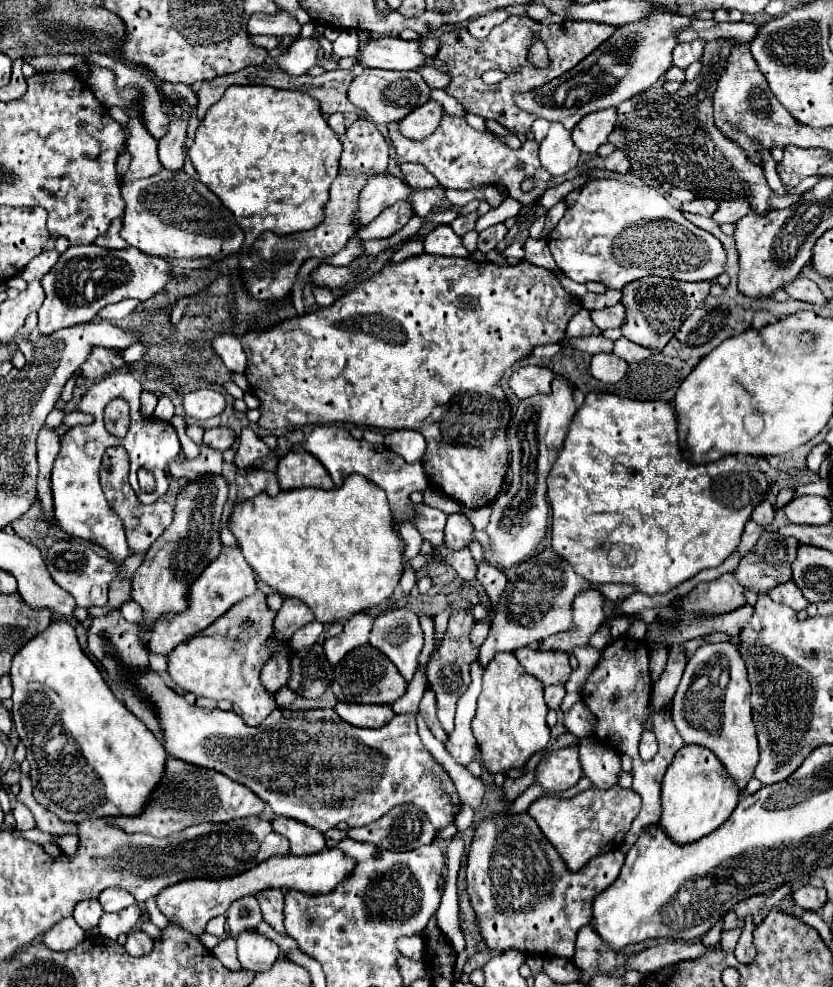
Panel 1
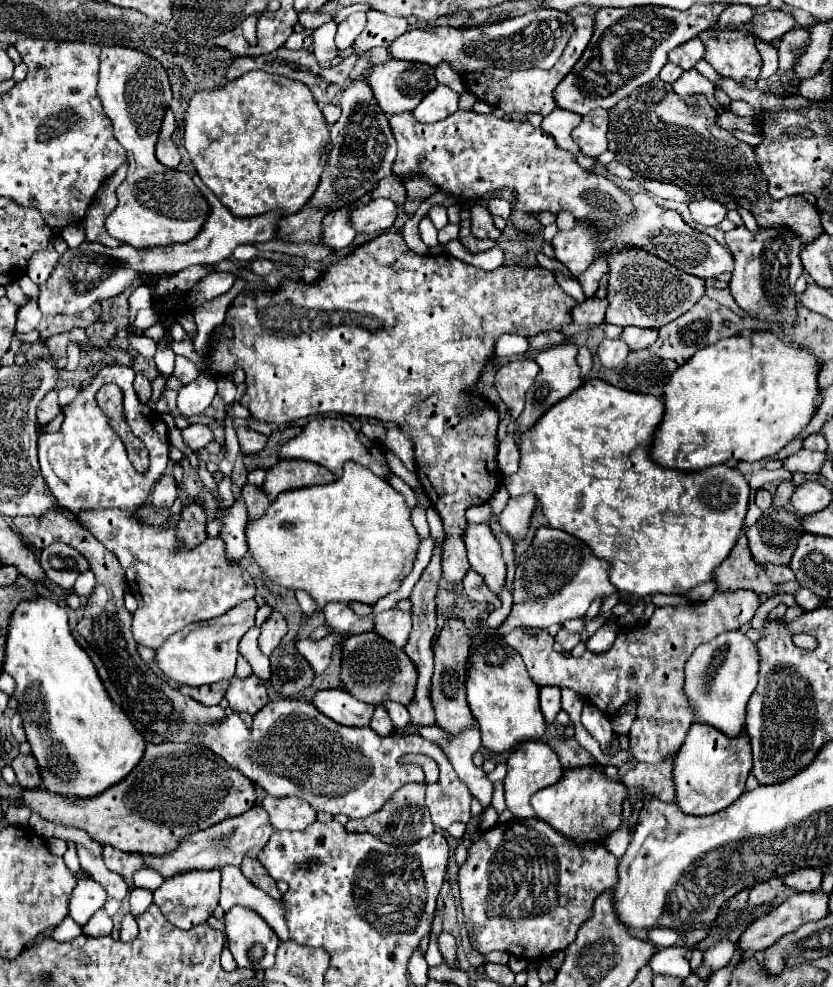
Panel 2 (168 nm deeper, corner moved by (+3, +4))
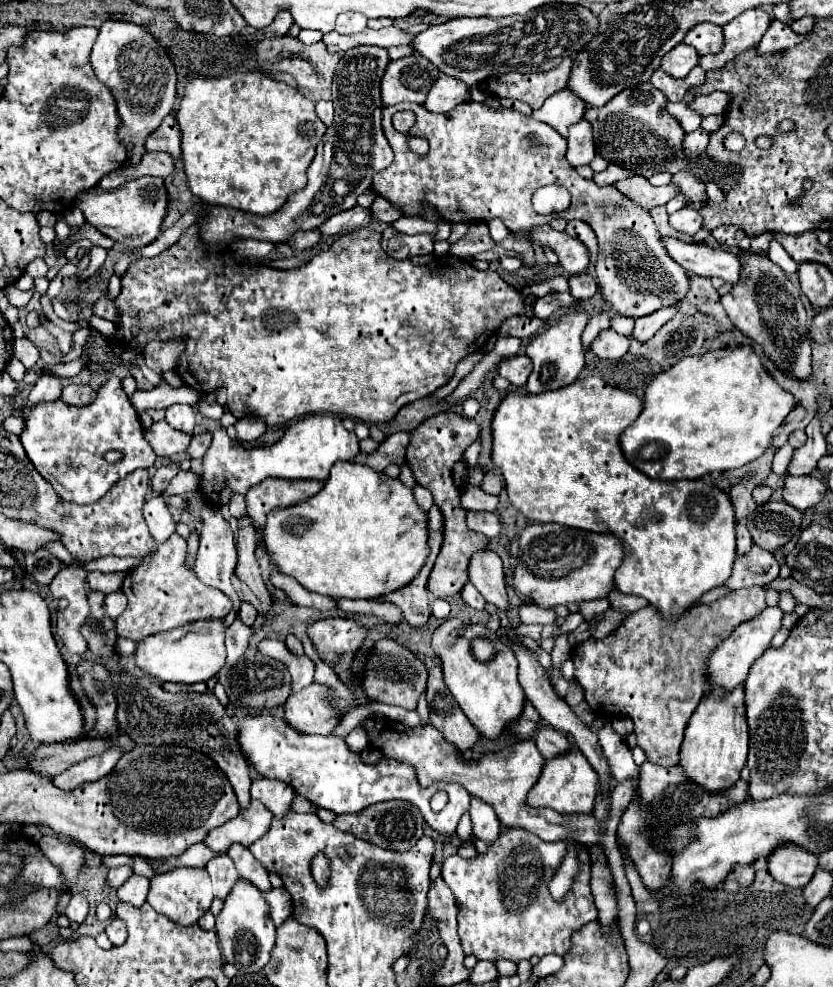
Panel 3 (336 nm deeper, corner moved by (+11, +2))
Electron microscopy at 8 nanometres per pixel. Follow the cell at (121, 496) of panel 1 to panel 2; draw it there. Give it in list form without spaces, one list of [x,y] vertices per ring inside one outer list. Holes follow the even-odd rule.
[[[163,475],[155,483],[155,489],[151,493],[151,507],[155,511],[163,511],[163,509],[169,509],[175,499],[177,499],[177,483],[173,477]]]

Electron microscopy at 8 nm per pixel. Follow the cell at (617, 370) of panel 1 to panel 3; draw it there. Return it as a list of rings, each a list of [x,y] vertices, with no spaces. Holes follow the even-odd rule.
[[[603,329],[589,347],[599,359],[621,359],[629,351],[629,337],[613,329]]]

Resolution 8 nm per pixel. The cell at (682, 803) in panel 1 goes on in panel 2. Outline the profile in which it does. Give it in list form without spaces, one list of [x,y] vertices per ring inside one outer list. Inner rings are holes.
[[[691,725],[681,749],[673,759],[673,783],[675,805],[681,813],[705,817],[727,809],[743,791],[745,779],[751,771],[751,745],[743,733],[737,739],[729,739],[713,727]]]

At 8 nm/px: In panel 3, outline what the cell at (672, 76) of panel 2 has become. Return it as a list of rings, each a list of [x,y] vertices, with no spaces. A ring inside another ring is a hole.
[[[699,65],[694,67],[693,71],[691,71],[685,79],[673,79],[673,77],[669,77],[669,75],[659,67],[659,69],[655,69],[655,73],[651,75],[651,83],[653,83],[669,101],[677,103],[677,101],[683,101],[687,89],[689,89],[691,85],[703,83],[701,75],[705,75],[705,71],[703,71]]]

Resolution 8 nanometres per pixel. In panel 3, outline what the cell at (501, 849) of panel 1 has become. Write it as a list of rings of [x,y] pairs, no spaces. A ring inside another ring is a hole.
[[[507,829],[503,835],[489,847],[487,855],[475,857],[475,859],[457,859],[457,855],[451,855],[449,859],[443,861],[443,879],[451,887],[455,899],[461,903],[461,913],[459,913],[459,937],[465,955],[475,955],[477,959],[489,959],[489,961],[499,961],[499,959],[509,959],[519,963],[521,959],[531,959],[533,955],[543,957],[547,953],[555,955],[567,955],[571,949],[571,935],[579,927],[583,927],[589,921],[597,919],[597,909],[593,903],[593,895],[589,889],[589,853],[581,851],[581,865],[579,873],[575,877],[571,893],[563,901],[553,901],[547,889],[547,881],[551,879],[555,867],[561,863],[565,855],[565,843],[555,841],[555,843],[545,843],[533,833],[523,831],[523,843],[521,843],[521,833],[519,829]],[[529,871],[533,875],[533,881],[517,881],[523,879]]]

